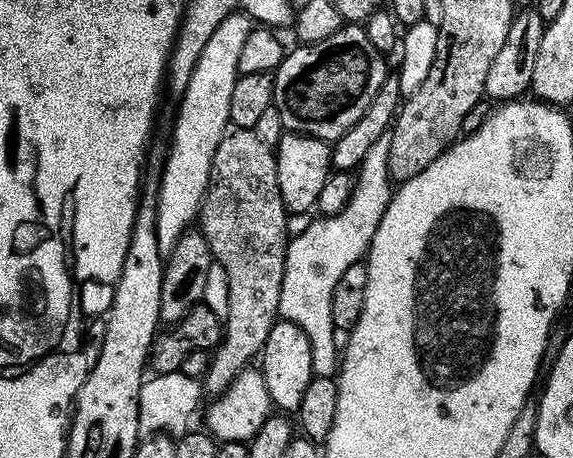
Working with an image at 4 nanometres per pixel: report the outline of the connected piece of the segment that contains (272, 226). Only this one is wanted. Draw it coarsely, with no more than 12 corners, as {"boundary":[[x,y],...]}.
{"boundary":[[229,125],[199,230],[226,271],[215,398],[278,318],[289,214],[276,154]]}

